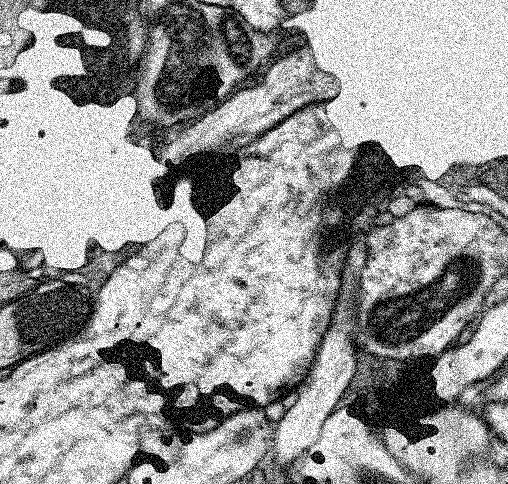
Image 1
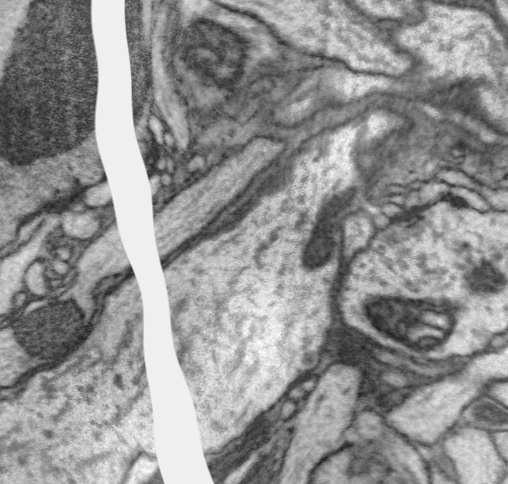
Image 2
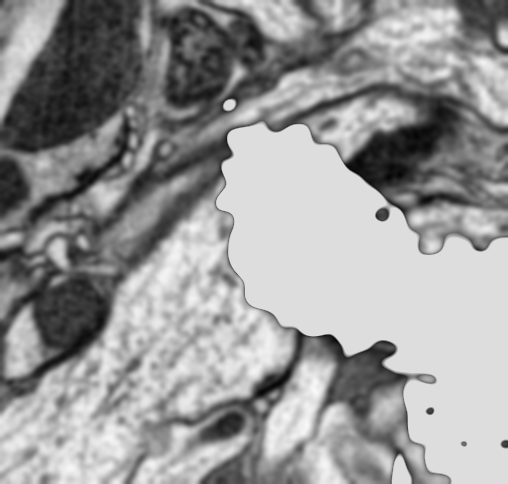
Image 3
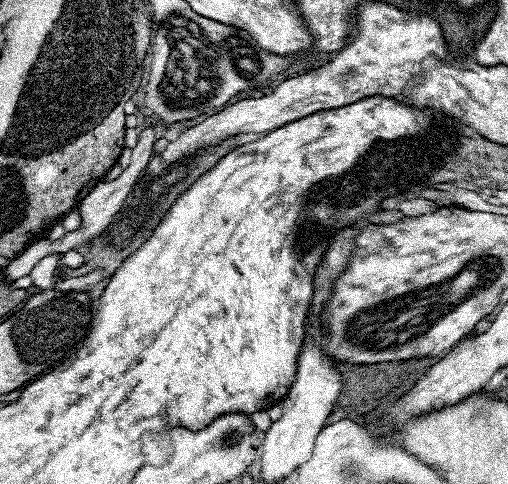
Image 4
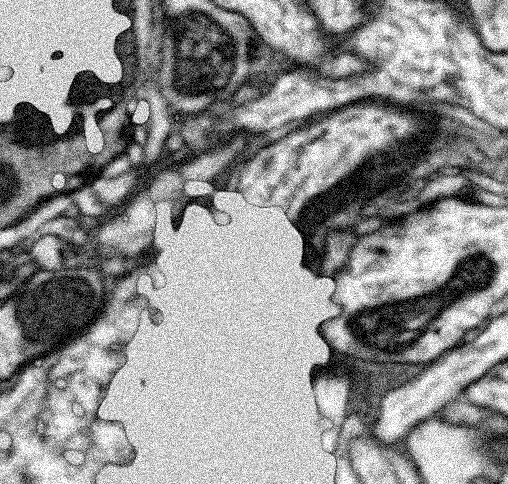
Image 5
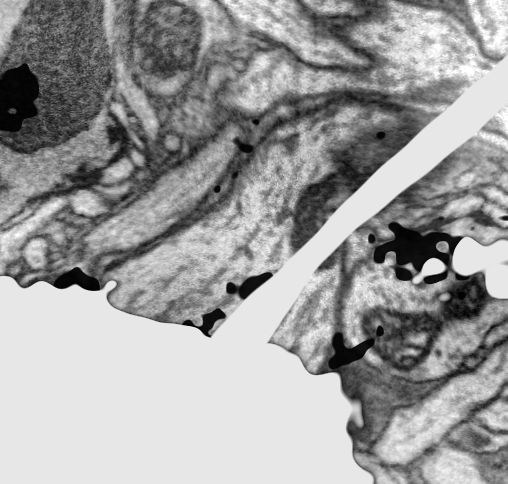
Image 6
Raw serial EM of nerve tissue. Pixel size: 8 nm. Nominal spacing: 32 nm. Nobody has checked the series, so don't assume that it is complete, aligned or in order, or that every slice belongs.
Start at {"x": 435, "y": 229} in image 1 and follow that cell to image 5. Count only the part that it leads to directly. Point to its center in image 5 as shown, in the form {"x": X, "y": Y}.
{"x": 411, "y": 259}

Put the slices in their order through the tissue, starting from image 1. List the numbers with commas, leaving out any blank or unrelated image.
1, 4, 3, 5, 6, 2

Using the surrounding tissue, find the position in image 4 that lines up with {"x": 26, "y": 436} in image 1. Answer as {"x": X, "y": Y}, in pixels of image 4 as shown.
{"x": 45, "y": 461}

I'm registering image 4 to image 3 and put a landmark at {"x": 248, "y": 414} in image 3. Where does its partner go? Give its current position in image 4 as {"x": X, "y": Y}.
{"x": 249, "y": 431}

